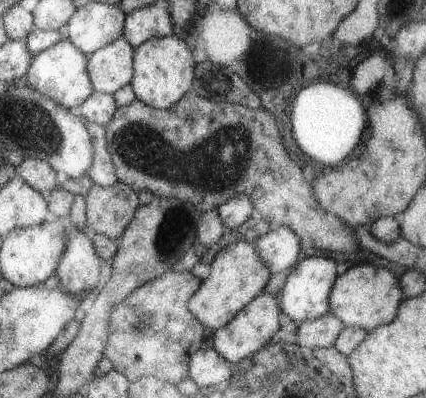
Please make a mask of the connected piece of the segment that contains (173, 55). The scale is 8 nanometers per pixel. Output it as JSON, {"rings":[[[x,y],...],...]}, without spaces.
{"rings":[[[175,33],[146,40],[141,46],[134,49],[134,75],[130,84],[122,86],[116,93],[112,94],[115,102],[119,107],[122,107],[137,98],[156,109],[167,110],[171,108],[189,90],[192,90],[196,63],[193,61],[191,51],[183,38]]]}

